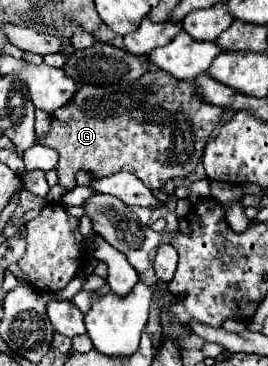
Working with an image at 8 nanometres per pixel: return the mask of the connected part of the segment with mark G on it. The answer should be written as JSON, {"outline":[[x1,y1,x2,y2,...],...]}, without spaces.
{"outline":[[154,68,146,72,142,78,114,88,90,86,90,84,82,86,78,94,72,98,70,106,64,106,64,110,56,110,52,114,50,134,40,138,38,142,60,152,56,170,60,176,60,186,68,190,76,186,74,172,78,170,92,172,94,178,112,176,124,170,138,176,152,190,152,188,162,188,162,184,170,178,178,176,186,178,190,172,194,172,210,134,214,132,216,124,220,124,222,120,222,114,224,110,220,106,210,106,208,102,202,102,202,98,198,100,198,90,194,86,194,80,178,80,160,68]]}

